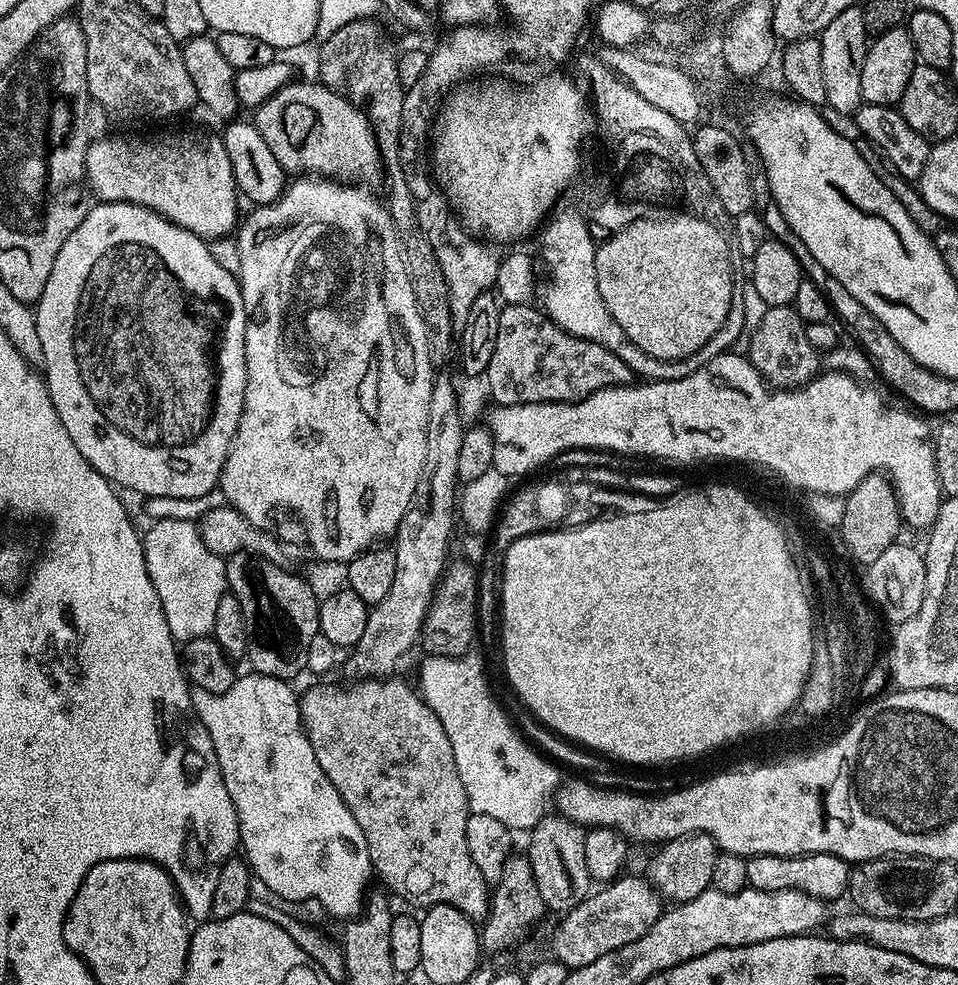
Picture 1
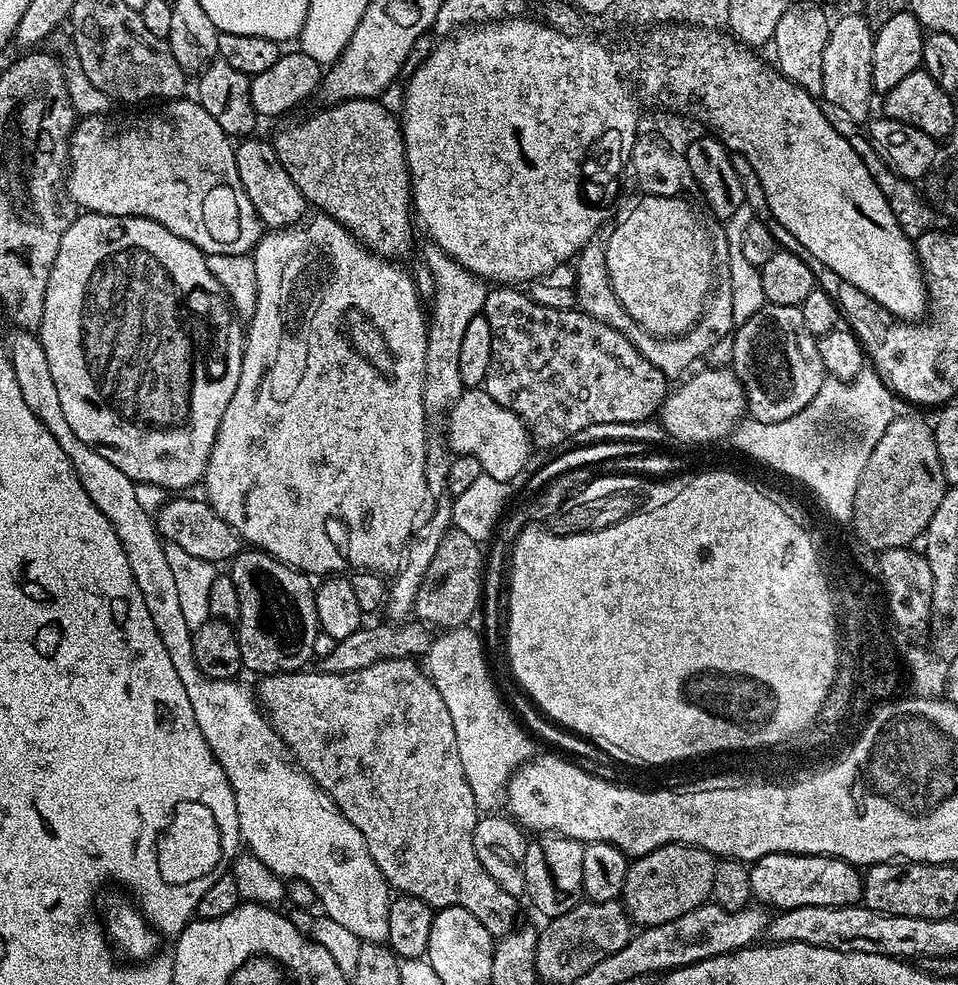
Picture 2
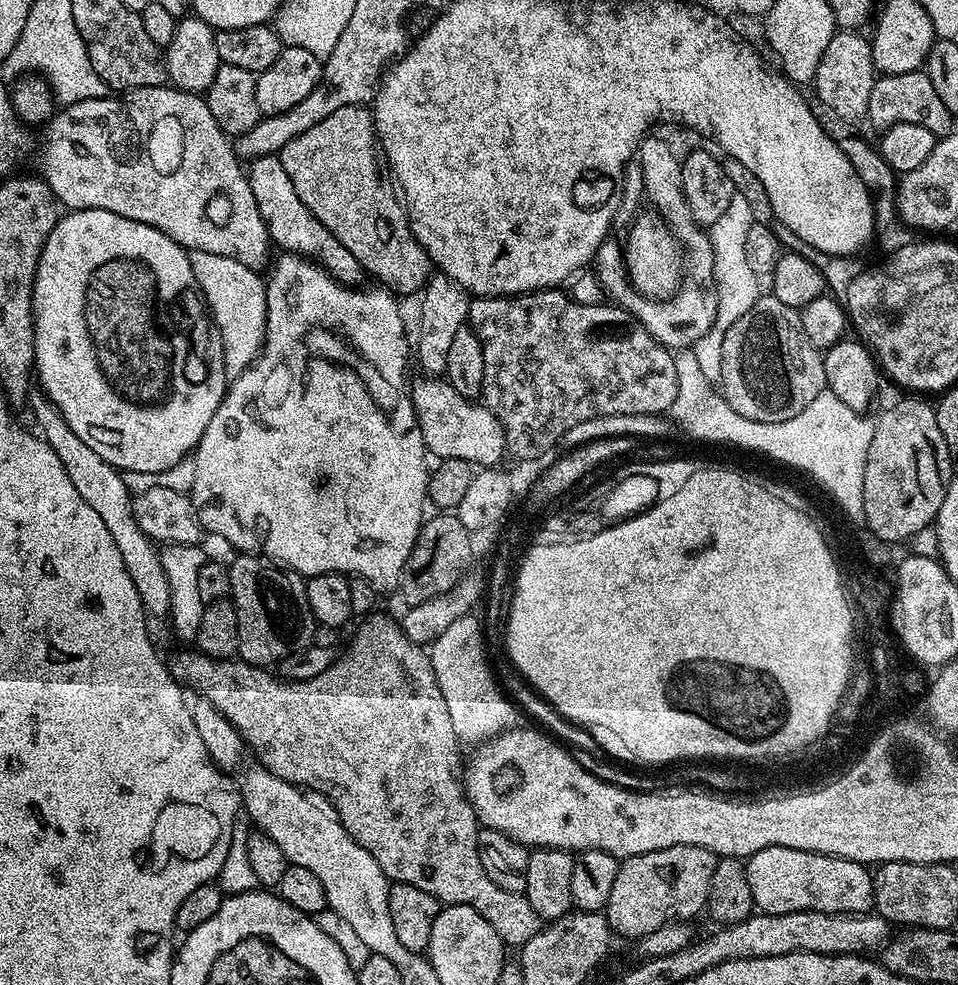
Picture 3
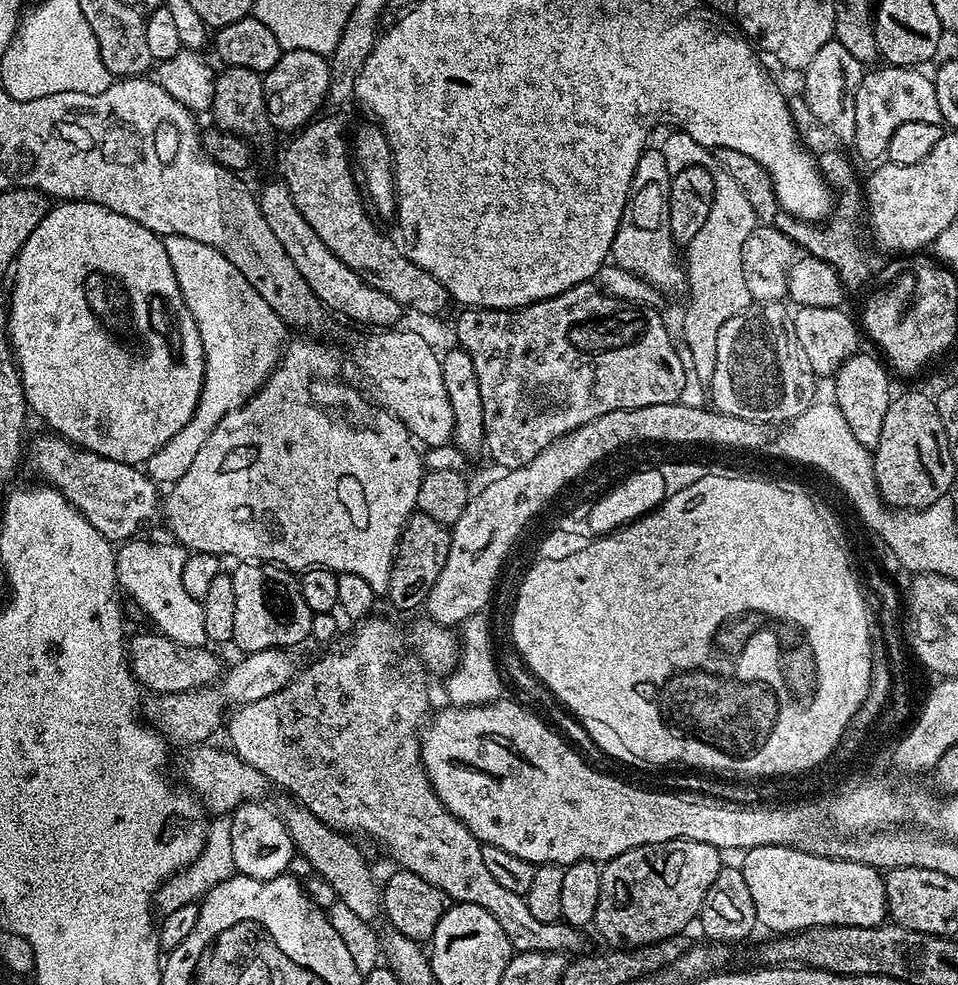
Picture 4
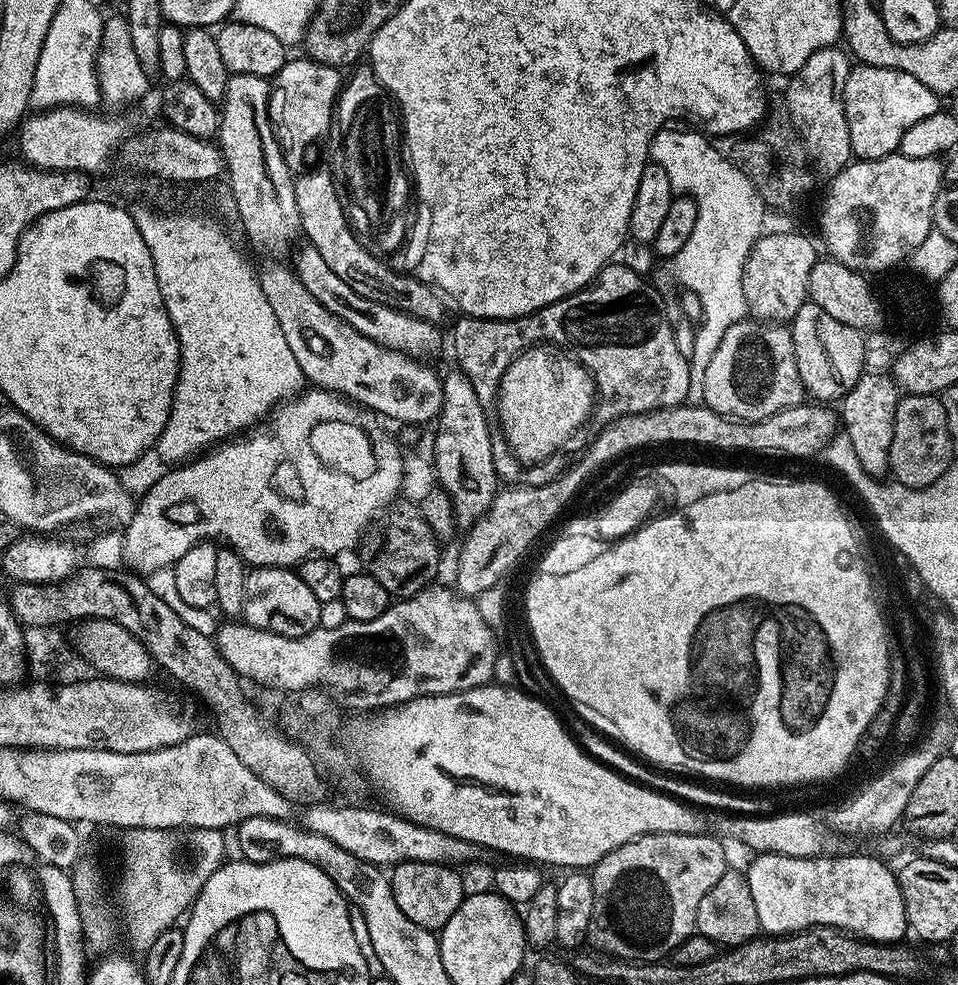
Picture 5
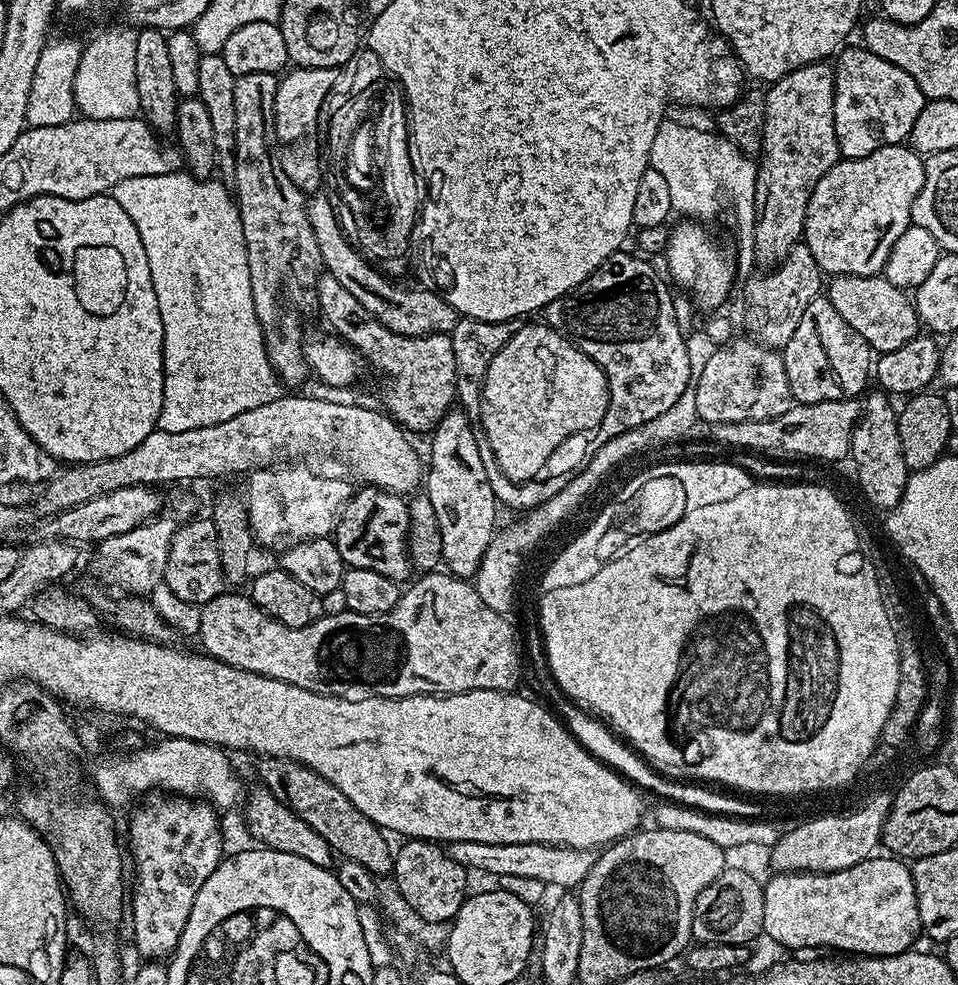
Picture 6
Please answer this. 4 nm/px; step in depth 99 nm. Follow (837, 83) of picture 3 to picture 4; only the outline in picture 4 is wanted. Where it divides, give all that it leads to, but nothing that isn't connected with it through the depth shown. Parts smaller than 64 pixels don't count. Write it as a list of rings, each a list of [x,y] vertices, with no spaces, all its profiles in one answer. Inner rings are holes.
[[[833,38],[826,42],[826,46],[822,46],[822,50],[818,50],[818,54],[814,54],[814,62],[810,62],[802,72],[802,76],[804,76],[802,95],[806,102],[809,103],[810,109],[814,110],[815,117],[830,126],[830,129],[838,134],[840,143],[844,146],[851,145],[856,139],[856,127],[854,126],[855,98],[865,71],[865,65],[860,64],[858,58],[854,58],[854,54],[850,54],[850,50],[846,50],[846,46],[842,46]]]

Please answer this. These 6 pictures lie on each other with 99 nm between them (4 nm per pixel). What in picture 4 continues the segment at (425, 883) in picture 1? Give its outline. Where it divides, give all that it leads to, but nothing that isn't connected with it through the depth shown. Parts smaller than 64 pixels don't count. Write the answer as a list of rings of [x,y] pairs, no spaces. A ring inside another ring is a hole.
[[[373,614],[359,621],[353,628],[356,629],[353,630],[348,644],[338,648],[333,647],[330,650],[333,650],[333,652],[328,653],[321,660],[314,661],[313,664],[311,661],[307,667],[297,674],[292,683],[287,684],[282,690],[278,690],[278,694],[270,694],[270,698],[262,698],[258,702],[241,704],[231,713],[231,751],[235,752],[238,758],[242,758],[242,762],[254,766],[256,770],[263,773],[273,785],[278,784],[280,787],[293,792],[301,800],[297,801],[307,811],[315,814],[322,823],[327,824],[329,828],[333,830],[353,828],[356,832],[365,832],[366,835],[373,836],[374,839],[381,840],[384,844],[389,844],[392,847],[393,858],[400,863],[397,865],[403,871],[413,872],[422,878],[426,878],[426,882],[430,882],[430,886],[438,886],[444,891],[449,901],[458,904],[477,904],[486,910],[490,910],[490,914],[494,914],[494,918],[498,918],[498,924],[502,926],[502,930],[506,930],[508,941],[512,943],[512,947],[516,952],[553,952],[565,958],[572,958],[583,953],[585,951],[583,949],[585,933],[581,929],[563,922],[538,922],[538,918],[534,918],[534,914],[530,914],[530,906],[524,901],[523,896],[514,894],[514,890],[506,890],[502,886],[498,886],[498,882],[494,882],[490,870],[486,870],[486,862],[482,862],[482,845],[480,841],[476,839],[476,835],[463,822],[446,808],[432,788],[428,772],[424,768],[424,763],[420,757],[420,733],[430,716],[430,711],[428,712],[428,684],[424,681],[426,672],[415,655],[410,654],[410,657],[405,660],[404,644],[406,648],[406,640],[405,637],[404,640],[400,637],[399,626],[392,620],[383,620],[379,614]],[[159,631],[140,632],[130,640],[130,667],[136,681],[152,694],[166,692],[192,692],[195,688],[206,688],[215,684],[222,676],[220,660],[207,647],[187,648],[175,644],[169,636]]]

